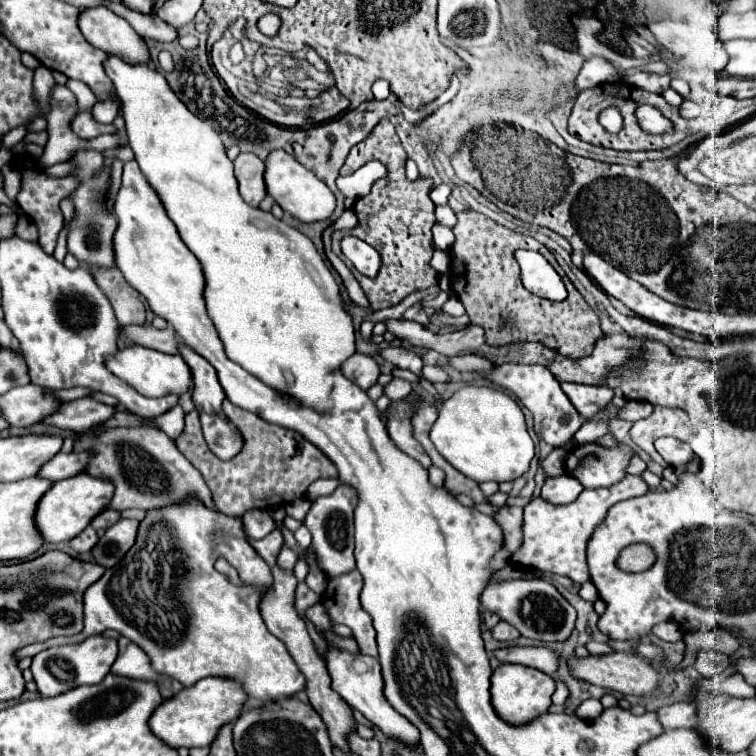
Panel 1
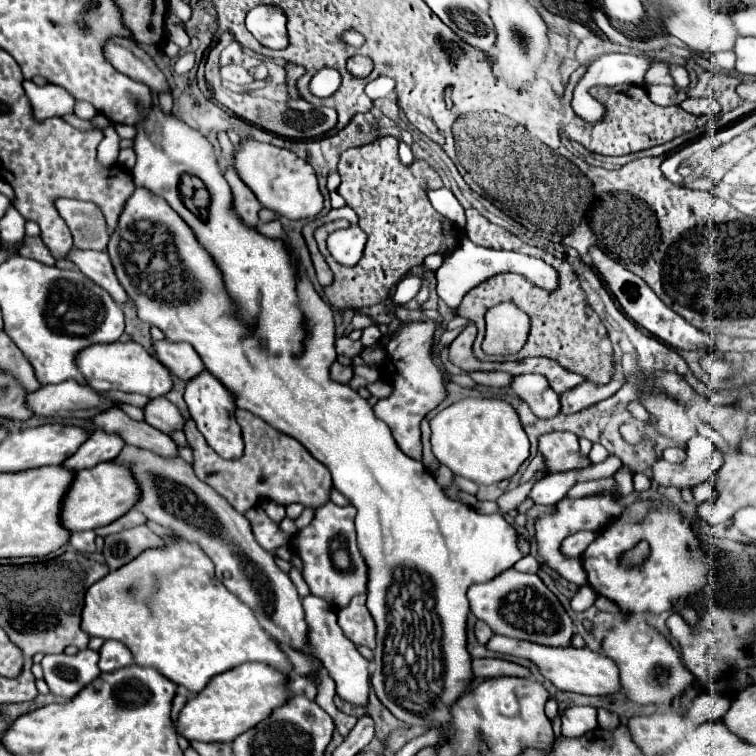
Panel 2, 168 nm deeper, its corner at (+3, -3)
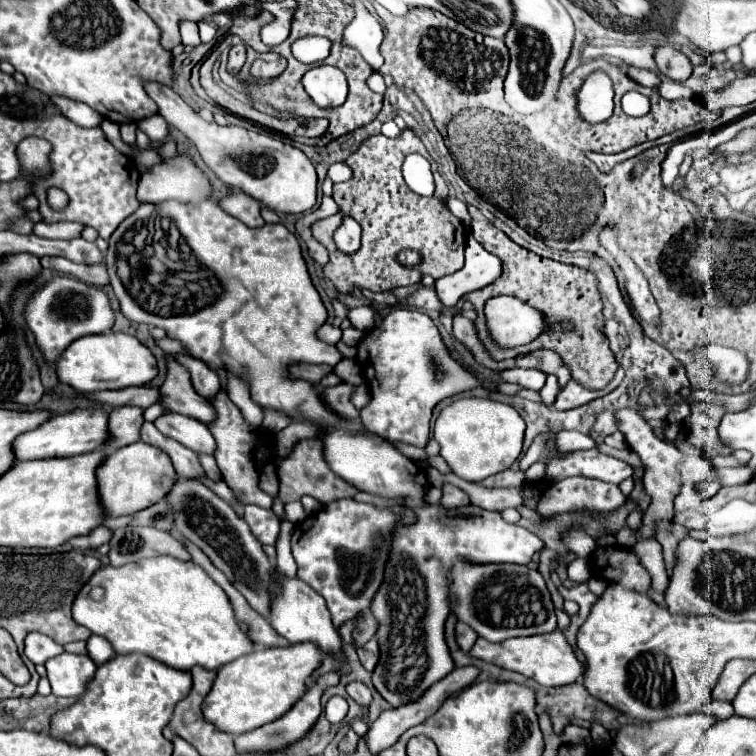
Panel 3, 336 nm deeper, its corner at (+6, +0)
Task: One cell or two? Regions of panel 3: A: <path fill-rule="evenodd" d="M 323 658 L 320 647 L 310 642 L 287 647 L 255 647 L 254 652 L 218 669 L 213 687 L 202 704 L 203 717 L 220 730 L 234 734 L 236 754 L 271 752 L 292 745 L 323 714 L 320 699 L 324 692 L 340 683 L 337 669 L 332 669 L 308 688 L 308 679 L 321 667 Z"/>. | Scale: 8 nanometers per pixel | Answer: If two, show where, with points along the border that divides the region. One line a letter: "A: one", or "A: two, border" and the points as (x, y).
A: two, border (308, 688), (281, 716), (257, 728), (234, 736)

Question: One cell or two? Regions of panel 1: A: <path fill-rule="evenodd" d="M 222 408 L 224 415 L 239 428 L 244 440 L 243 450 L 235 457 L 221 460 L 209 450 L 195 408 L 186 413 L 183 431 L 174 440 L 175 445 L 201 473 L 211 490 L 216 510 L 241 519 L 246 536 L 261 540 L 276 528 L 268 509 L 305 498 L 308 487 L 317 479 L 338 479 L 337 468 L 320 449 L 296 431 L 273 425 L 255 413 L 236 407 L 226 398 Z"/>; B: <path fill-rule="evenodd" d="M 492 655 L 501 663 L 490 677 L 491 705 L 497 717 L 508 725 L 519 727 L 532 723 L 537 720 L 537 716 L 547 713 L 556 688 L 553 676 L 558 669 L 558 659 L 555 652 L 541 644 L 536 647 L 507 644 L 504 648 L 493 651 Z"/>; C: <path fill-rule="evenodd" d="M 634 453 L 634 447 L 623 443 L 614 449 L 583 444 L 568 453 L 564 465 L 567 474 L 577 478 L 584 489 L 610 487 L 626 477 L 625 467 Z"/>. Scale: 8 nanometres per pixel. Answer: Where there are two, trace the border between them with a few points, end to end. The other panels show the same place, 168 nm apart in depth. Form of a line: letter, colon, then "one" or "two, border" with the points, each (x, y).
A: two, border (267, 510), (265, 508), (252, 508), (241, 518)
B: two, border (501, 664), (504, 662), (531, 666), (552, 677)
C: one

